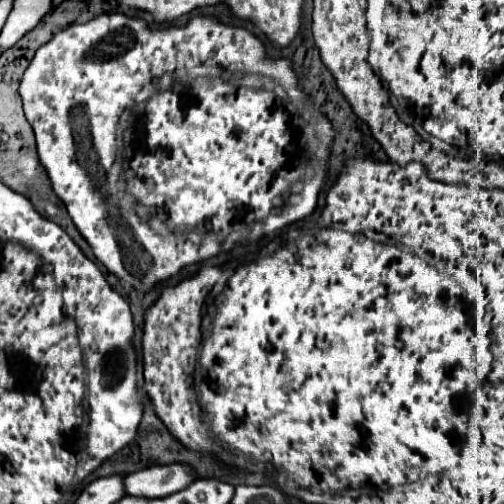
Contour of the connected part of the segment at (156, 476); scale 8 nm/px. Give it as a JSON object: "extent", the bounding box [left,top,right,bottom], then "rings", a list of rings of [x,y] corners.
{"extent":[123,464,195,498],"rings":[[[171,464],[171,468],[145,468],[123,478],[125,496],[135,498],[163,498],[195,480],[193,470],[185,464]]]}

